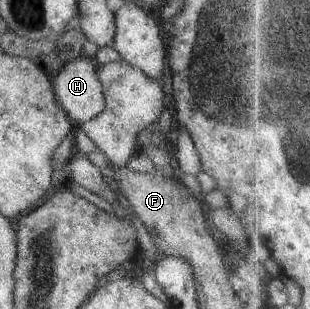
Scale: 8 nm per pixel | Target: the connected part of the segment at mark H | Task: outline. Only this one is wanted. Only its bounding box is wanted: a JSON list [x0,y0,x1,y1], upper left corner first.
[53,56,105,126]

